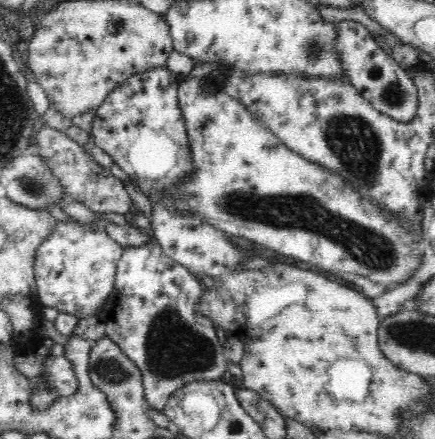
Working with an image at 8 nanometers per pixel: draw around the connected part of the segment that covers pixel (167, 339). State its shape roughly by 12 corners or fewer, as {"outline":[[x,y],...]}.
{"outline":[[156,241],[123,248],[106,336],[163,412],[227,378],[200,278]]}

